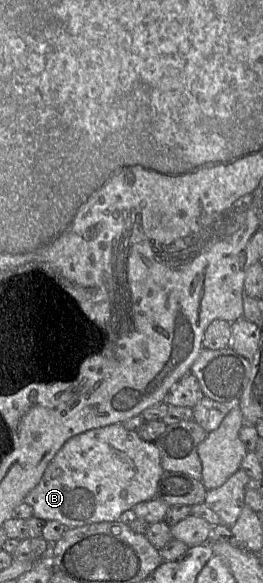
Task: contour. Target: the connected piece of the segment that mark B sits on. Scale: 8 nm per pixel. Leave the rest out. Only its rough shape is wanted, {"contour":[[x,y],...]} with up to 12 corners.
{"contour":[[111,424],[67,440],[24,503],[66,528],[156,497],[154,442]]}

